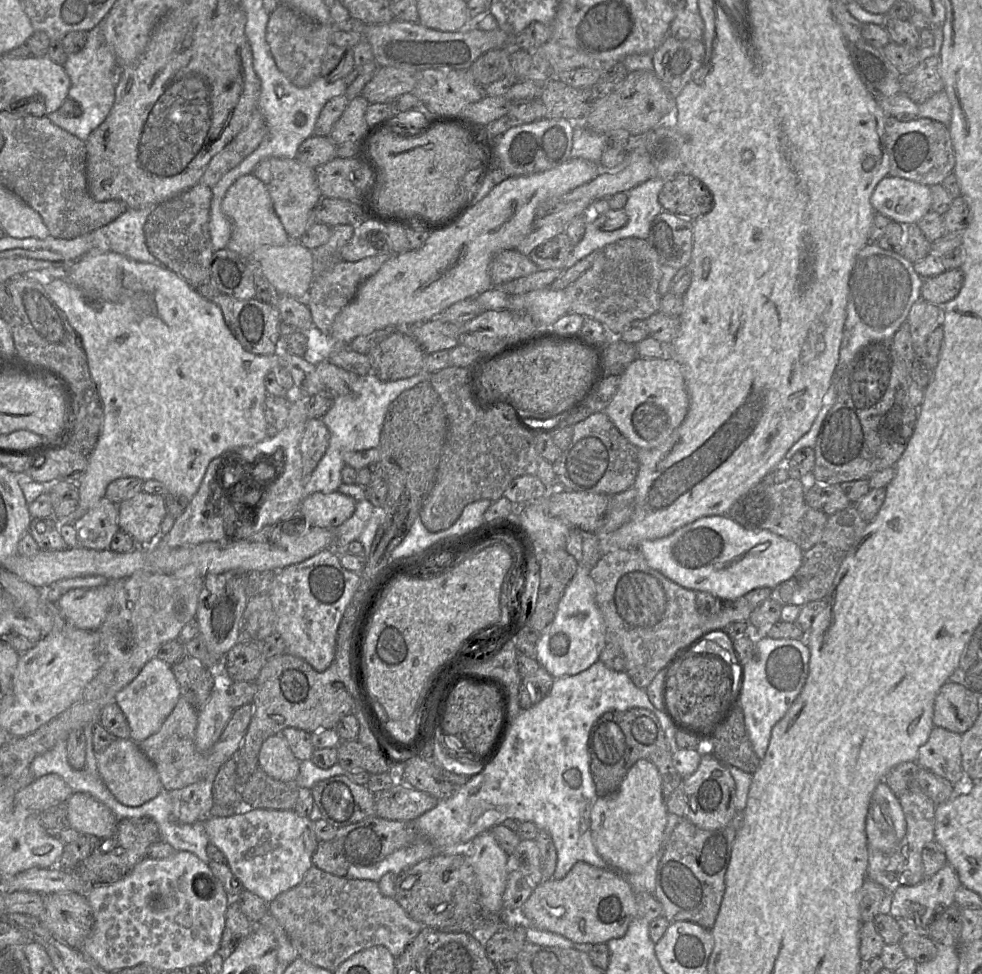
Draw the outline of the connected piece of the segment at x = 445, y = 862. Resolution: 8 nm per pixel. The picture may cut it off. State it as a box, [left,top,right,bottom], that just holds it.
[394,847,517,937]

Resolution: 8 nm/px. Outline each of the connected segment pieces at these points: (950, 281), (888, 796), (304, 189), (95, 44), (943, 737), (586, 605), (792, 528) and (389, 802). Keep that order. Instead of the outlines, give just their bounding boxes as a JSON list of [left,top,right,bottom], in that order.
[[922,270,964,306],[865,782,907,853],[252,157,322,241],[46,23,123,141],[916,726,964,784],[536,568,607,678],[727,478,828,552],[374,780,439,821]]

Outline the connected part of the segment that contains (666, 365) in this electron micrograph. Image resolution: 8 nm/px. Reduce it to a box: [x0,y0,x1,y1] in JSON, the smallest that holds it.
[605,358,689,449]

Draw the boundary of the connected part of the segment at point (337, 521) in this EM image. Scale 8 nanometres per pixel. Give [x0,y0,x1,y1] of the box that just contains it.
[300,492,356,529]

